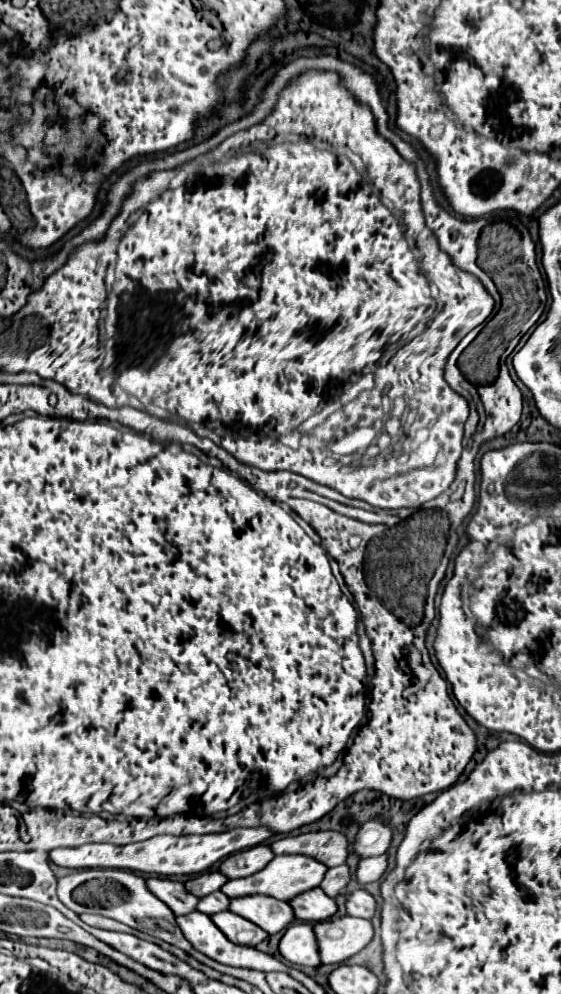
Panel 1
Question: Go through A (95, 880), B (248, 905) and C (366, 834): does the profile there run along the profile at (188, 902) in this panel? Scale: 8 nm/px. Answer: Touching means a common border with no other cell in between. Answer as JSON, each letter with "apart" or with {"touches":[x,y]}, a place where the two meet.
{"A":{"touches":[159,898]},"B":"apart","C":"apart"}

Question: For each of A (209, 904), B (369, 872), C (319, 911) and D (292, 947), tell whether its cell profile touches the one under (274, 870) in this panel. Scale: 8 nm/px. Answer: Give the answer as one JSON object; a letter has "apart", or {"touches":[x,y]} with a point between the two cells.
{"A":{"touches":[225,894]},"B":"apart","C":{"touches":[304,892]},"D":"apart"}

